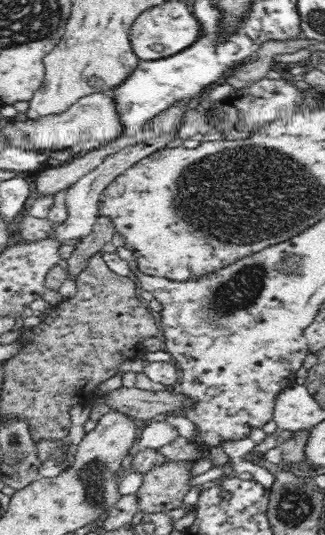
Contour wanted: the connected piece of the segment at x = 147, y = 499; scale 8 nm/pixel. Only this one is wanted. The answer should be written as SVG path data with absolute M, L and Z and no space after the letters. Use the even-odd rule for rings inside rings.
M165 459L144 475L140 494L140 509L148 514L174 511L183 507L184 499L196 487L195 461Z

